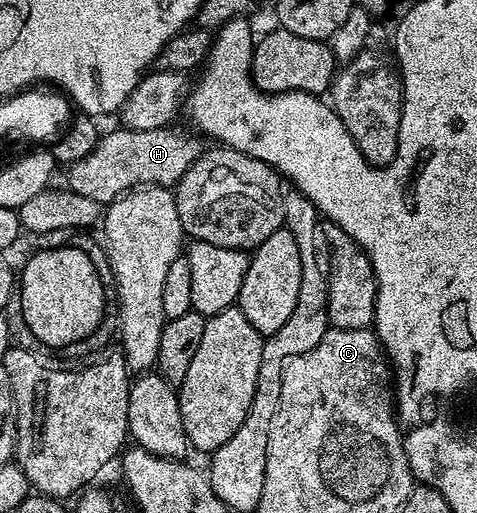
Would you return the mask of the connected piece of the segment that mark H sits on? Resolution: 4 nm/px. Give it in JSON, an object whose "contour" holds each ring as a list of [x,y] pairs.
{"contour":[[[115,127],[112,133],[104,132],[100,136],[97,147],[93,147],[93,151],[89,151],[89,155],[85,155],[85,159],[66,166],[66,188],[77,195],[85,195],[85,199],[110,203],[122,197],[124,193],[130,193],[131,190],[140,187],[149,185],[174,187],[179,184],[185,171],[189,171],[189,167],[197,160],[200,153],[204,152],[205,145],[202,145],[204,142],[198,136],[195,137],[190,137],[187,133],[178,133],[175,127],[158,129],[157,131],[133,131],[132,129]]]}

